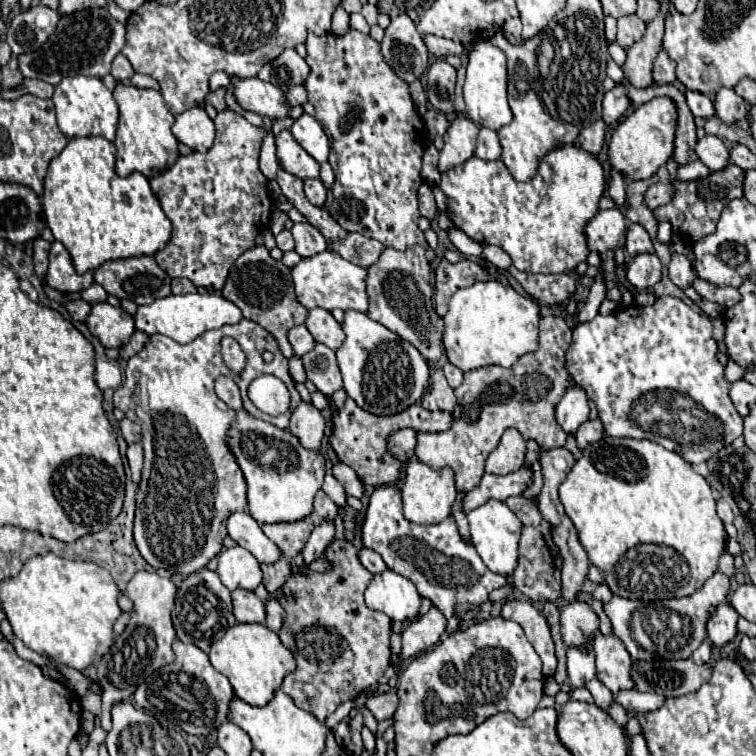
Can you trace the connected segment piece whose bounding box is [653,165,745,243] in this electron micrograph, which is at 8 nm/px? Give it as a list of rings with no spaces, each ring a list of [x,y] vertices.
[[[727,165],[721,171],[713,171],[711,175],[707,175],[705,179],[697,179],[697,181],[671,181],[675,195],[667,205],[661,205],[653,211],[657,221],[669,221],[673,225],[673,231],[683,235],[685,239],[689,239],[691,243],[711,235],[717,227],[719,215],[723,211],[723,207],[733,201],[735,197],[743,197],[743,177],[745,171],[733,165]]]

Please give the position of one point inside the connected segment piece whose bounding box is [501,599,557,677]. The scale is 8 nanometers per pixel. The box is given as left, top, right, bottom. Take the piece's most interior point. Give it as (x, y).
(522, 612)

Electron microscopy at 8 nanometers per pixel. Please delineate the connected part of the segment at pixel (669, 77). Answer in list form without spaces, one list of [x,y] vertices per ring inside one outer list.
[[[661,47],[655,61],[653,61],[653,81],[663,85],[663,83],[675,83],[675,67],[677,63],[665,53],[665,49]]]

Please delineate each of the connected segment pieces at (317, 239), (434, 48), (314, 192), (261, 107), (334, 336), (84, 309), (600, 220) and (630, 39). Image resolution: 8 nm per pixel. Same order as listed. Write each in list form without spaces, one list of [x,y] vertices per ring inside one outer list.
[[[295,223],[291,233],[295,237],[295,251],[301,257],[313,257],[327,249],[325,237],[319,233],[319,229],[315,229],[309,223]]]
[[[423,35],[423,41],[425,41],[429,53],[433,53],[435,57],[445,57],[455,51],[455,45],[449,39],[441,39],[435,35]]]
[[[305,179],[305,195],[313,205],[323,207],[325,197],[327,197],[327,189],[321,183],[321,179]]]
[[[231,77],[229,91],[235,95],[237,103],[247,111],[253,111],[269,119],[287,117],[289,107],[285,103],[285,95],[281,89],[277,89],[271,83],[265,83],[257,77],[251,77],[251,79]]]
[[[311,309],[307,319],[305,319],[305,327],[309,329],[309,333],[313,335],[313,339],[317,343],[323,343],[331,349],[337,349],[343,339],[345,339],[345,333],[341,329],[341,325],[333,319],[333,315],[325,309]]]
[[[75,299],[75,301],[67,301],[67,303],[65,303],[65,309],[69,311],[69,315],[71,315],[73,319],[83,321],[83,319],[89,315],[91,305],[89,305],[89,303],[85,303],[83,299]]]
[[[607,209],[597,211],[597,215],[585,225],[583,235],[587,241],[589,251],[605,253],[607,249],[614,250],[616,267],[624,265],[625,231],[627,219],[623,217],[621,209]]]
[[[627,15],[617,19],[617,43],[627,49],[645,33],[645,23],[637,15]]]

